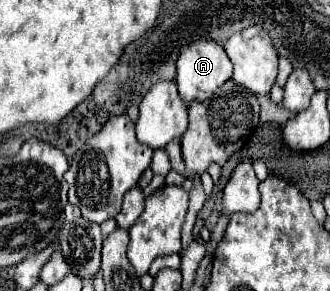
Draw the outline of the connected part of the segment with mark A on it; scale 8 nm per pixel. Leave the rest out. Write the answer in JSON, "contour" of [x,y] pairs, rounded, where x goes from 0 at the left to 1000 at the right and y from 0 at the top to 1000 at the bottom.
{"contour":[[[591,141],[555,168],[555,182],[536,203],[536,306],[542,340],[573,361],[579,347],[627,347],[639,320],[652,320],[688,271],[700,271],[700,210],[688,203],[688,182],[676,155],[652,141]]]}

